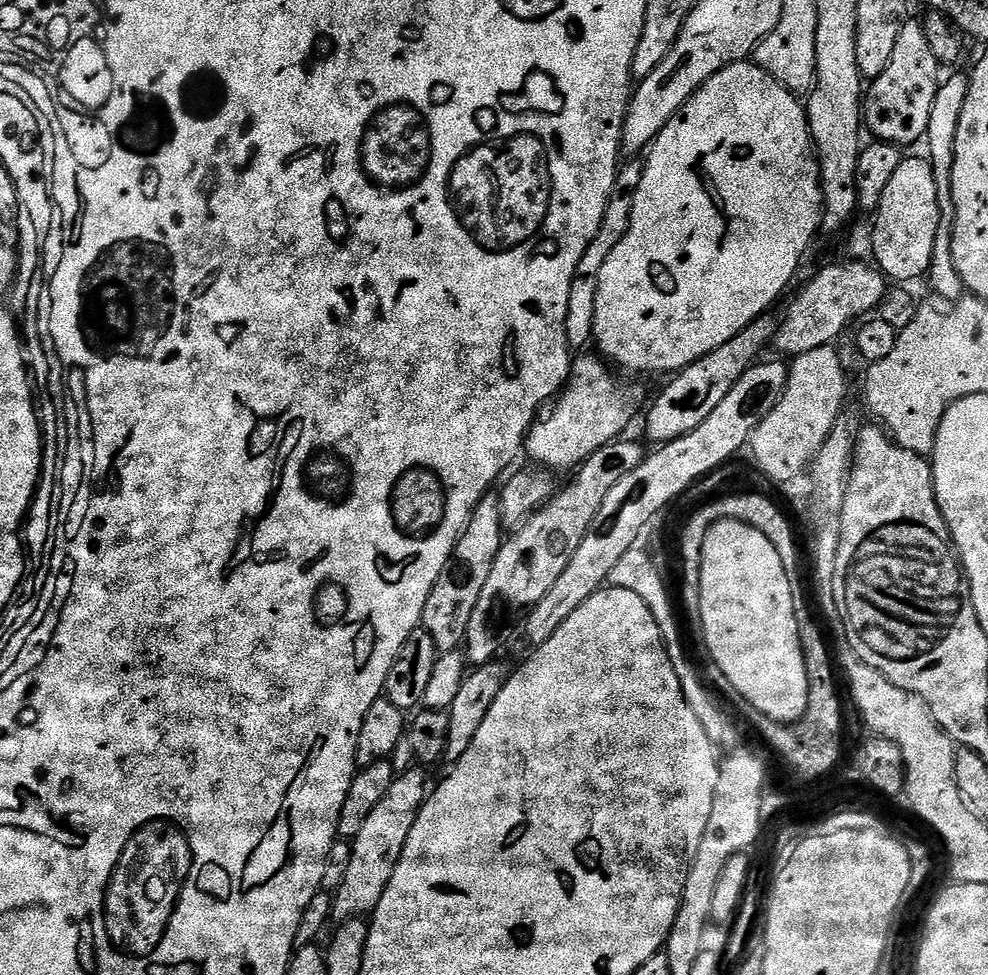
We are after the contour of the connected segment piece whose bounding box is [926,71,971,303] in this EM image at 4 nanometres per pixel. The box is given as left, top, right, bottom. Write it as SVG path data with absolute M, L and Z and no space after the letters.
M958 72L941 83L938 94L935 95L933 109L930 112L930 126L926 134L928 144L928 159L934 170L935 185L938 186L939 224L937 237L934 240L934 255L931 259L931 270L928 275L934 293L939 299L949 303L960 300L966 294L961 275L953 260L953 232L957 222L957 207L953 200L953 168L954 168L954 140L957 137L958 120L961 118L962 108L965 106L966 94L969 93L971 75Z

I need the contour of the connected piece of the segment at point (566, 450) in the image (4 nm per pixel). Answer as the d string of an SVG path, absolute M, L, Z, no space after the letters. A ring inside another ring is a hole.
M588 354L573 359L572 375L555 401L556 409L549 416L541 415L528 432L526 456L528 452L529 461L545 470L575 469L583 464L611 440L621 439L636 412L631 394L616 381L613 369L599 355L584 355Z

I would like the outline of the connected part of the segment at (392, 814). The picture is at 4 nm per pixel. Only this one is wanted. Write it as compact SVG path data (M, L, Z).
M417 766L406 774L396 777L390 786L386 798L374 806L370 818L366 818L362 830L351 841L352 857L346 869L346 878L342 878L342 886L335 889L332 896L332 920L343 922L367 917L382 902L382 894L386 894L386 886L390 886L390 878L394 878L394 866L398 866L398 858L402 858L402 850L406 846L406 838L410 838L410 829L420 813L430 791L428 776L423 767Z

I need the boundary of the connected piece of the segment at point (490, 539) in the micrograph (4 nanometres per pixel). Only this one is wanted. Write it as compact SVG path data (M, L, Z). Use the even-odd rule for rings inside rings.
M489 494L481 498L472 512L466 530L458 538L448 559L448 566L442 570L430 598L426 598L422 627L434 638L437 653L455 652L467 641L470 614L482 598L482 589L486 587L486 578L490 578L490 566L498 558L498 550L506 539L506 525L500 509L500 497Z

